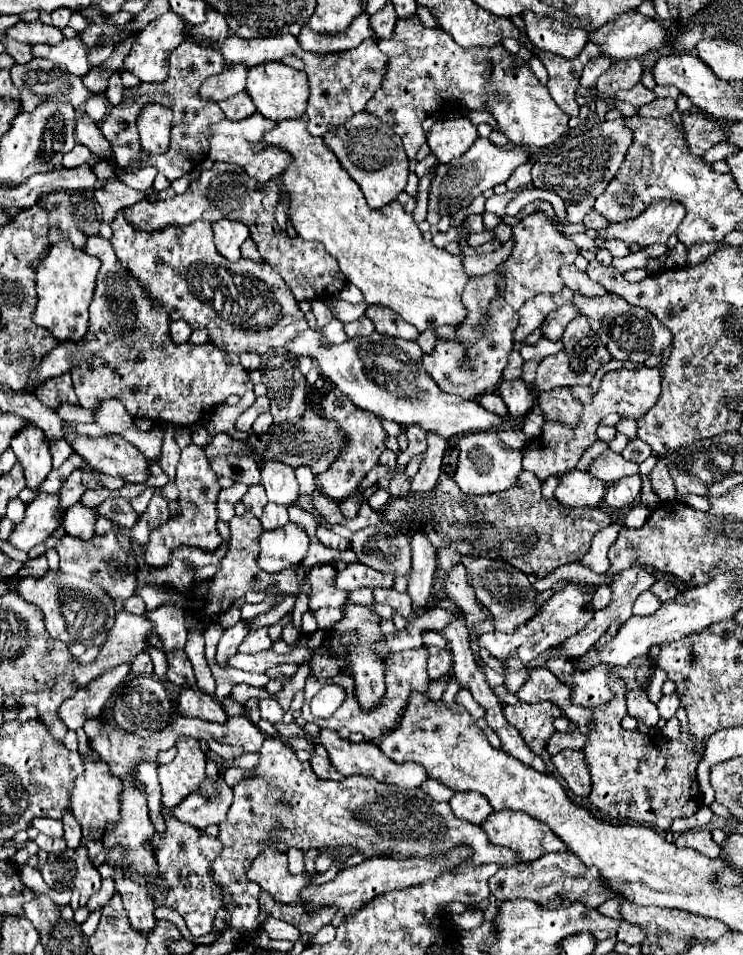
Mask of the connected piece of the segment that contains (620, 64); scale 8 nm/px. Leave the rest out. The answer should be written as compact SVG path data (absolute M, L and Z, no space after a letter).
M622 59L622 61L612 61L610 69L598 77L596 89L602 93L610 109L614 107L610 101L616 99L614 91L634 87L640 81L642 71L644 71L644 65L640 63L640 59L626 59L626 61Z

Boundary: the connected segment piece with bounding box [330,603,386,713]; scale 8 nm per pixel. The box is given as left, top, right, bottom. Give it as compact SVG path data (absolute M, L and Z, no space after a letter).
M350 603L350 605L346 605L342 619L334 625L334 641L330 641L330 649L336 653L338 653L338 649L344 649L346 643L350 643L350 667L344 673L348 673L354 679L354 693L356 693L356 699L364 713L378 709L378 705L382 705L382 699L386 693L386 685L384 685L386 655L380 655L374 651L374 645L378 641L384 641L384 637L386 637L380 629L380 621L382 621L380 615L372 607Z

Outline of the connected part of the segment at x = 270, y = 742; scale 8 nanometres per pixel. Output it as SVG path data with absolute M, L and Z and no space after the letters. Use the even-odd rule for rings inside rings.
M266 737L260 753L260 765L252 771L252 777L246 781L240 781L234 785L234 803L226 815L226 819L218 825L220 829L220 843L224 845L222 853L212 861L212 883L222 889L222 903L224 909L230 913L230 927L234 927L242 935L254 935L262 929L258 915L258 885L246 881L246 869L250 867L250 861L262 851L262 837L266 837L268 829L268 817L278 817L278 821L286 821L286 833L282 833L282 845L276 845L278 851L288 853L288 849L296 847L308 853L310 849L324 851L328 849L330 855L338 855L340 847L354 847L358 849L366 859L368 857L390 857L390 859L402 859L402 857L430 857L430 855L446 855L456 847L470 847L472 855L454 867L454 873L462 873L466 867L480 867L486 863L496 863L498 867L516 867L522 865L516 853L510 853L510 849L502 849L498 845L490 845L484 829L480 825L474 825L470 821L458 819L448 803L434 801L428 793L422 789L402 789L398 785L382 783L372 777L346 777L344 781L324 781L314 775L310 763L302 763L296 753L282 743L278 737ZM286 799L294 809L278 809L276 801Z

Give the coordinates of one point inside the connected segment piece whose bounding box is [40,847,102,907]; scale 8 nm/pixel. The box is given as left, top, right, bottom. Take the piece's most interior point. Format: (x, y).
(73, 869)

